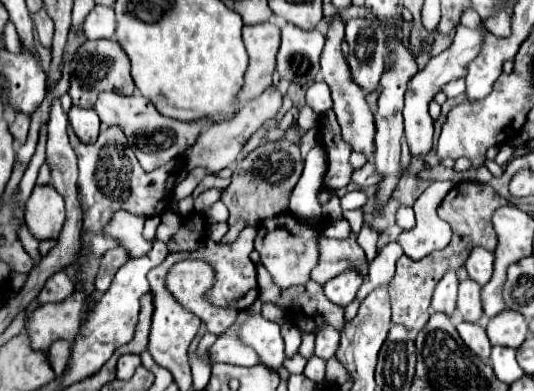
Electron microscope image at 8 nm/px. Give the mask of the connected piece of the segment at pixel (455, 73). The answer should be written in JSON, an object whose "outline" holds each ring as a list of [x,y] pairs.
{"outline":[[[484,23],[480,25],[480,29],[470,29],[470,27],[464,27],[464,25],[458,25],[456,27],[456,35],[452,39],[452,45],[442,51],[440,55],[432,57],[428,61],[428,65],[418,71],[414,75],[414,79],[408,83],[408,91],[406,91],[406,105],[404,105],[404,137],[406,137],[406,143],[410,147],[410,153],[412,157],[424,157],[430,153],[432,149],[432,141],[434,141],[434,125],[432,125],[432,119],[428,115],[428,103],[434,99],[434,95],[450,81],[454,79],[460,79],[466,75],[466,67],[472,59],[476,59],[476,55],[480,53],[480,47],[484,43]]]}

